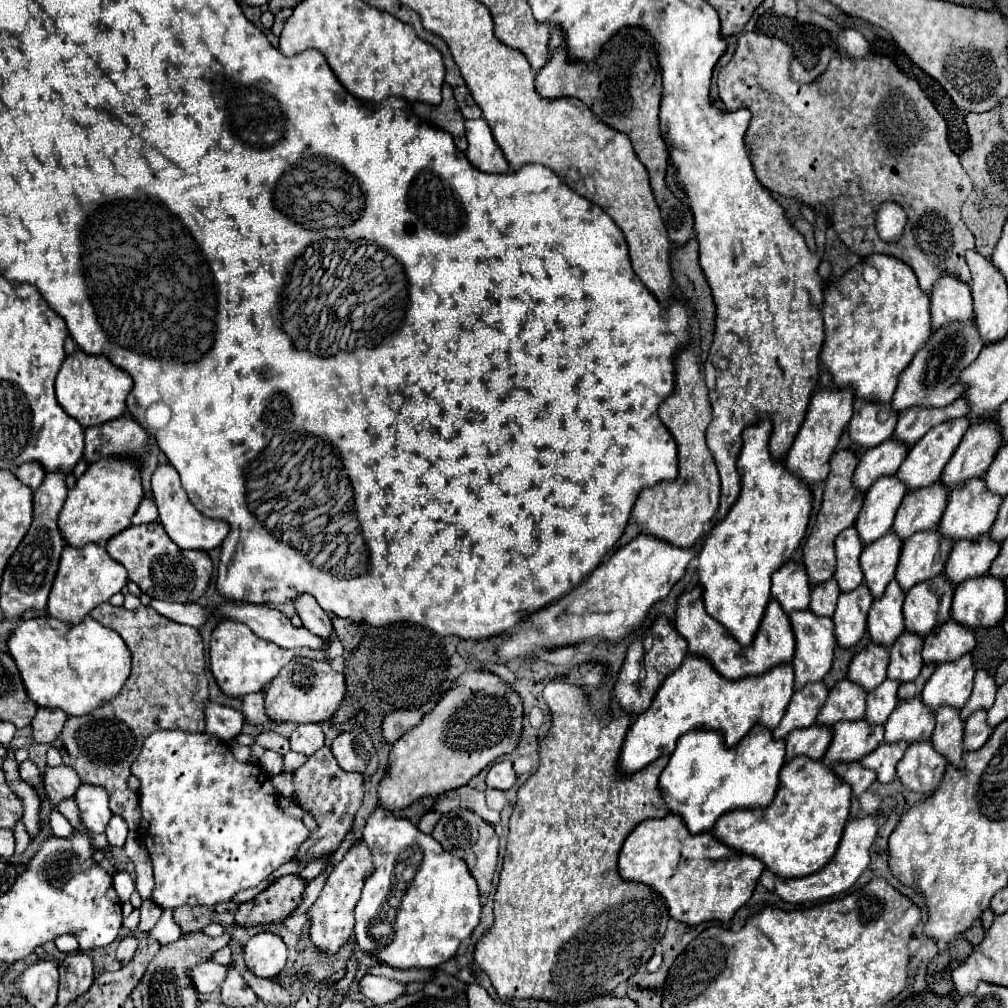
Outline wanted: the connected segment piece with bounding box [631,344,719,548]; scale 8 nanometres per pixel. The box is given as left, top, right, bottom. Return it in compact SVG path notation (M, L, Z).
M695 344L685 346L675 356L675 390L671 398L665 398L659 406L659 418L673 434L679 448L679 474L673 482L661 482L653 488L645 488L633 508L633 522L641 526L645 534L653 534L673 546L691 548L711 528L713 516L719 508L719 474L715 460L705 444L705 430L713 420L709 402L709 390L699 368Z

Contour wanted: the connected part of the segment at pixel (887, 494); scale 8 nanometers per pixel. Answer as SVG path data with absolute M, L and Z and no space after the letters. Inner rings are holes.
M893 476L879 478L865 496L863 508L855 522L863 544L871 544L891 530L897 506L905 496L905 486Z

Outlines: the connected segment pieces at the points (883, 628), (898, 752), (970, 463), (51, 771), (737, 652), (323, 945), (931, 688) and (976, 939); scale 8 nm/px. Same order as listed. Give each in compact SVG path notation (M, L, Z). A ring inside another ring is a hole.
M891 580L883 596L873 600L873 606L867 616L867 628L875 642L891 646L891 642L897 640L897 636L905 630L903 598L905 592L897 584L897 580Z
M883 742L881 746L877 746L877 750L873 750L873 754L867 754L865 758L861 758L861 764L865 768L875 770L877 780L885 784L895 778L897 762L903 758L905 750L907 750L905 742L897 742L897 746L889 746L887 742Z
M993 416L993 422L985 422L987 426L969 426L959 448L947 462L941 482L949 488L955 488L957 484L969 480L969 478L981 478L985 476L989 464L993 462L1001 438L997 438L997 418Z
M57 766L57 768L45 768L43 770L45 790L51 800L53 810L57 810L57 804L65 798L73 798L77 792L77 786L81 786L81 778L77 778L77 772L69 766Z
M695 586L693 590L683 592L677 598L675 628L689 642L689 652L691 654L709 658L713 662L713 666L717 668L717 672L723 674L729 680L737 680L737 678L745 678L745 676L753 676L753 674L763 674L763 672L767 672L769 668L773 668L777 664L791 662L793 652L795 652L793 630L789 626L789 618L781 610L781 604L773 598L771 598L771 602L769 602L769 606L763 614L763 620L759 624L755 640L747 648L737 644L737 640L725 630L725 626L721 626L721 622L717 622L715 618L709 618L709 614L705 612L701 586Z
M361 840L329 872L319 898L307 910L307 918L311 922L311 926L309 926L309 938L311 938L311 944L315 946L317 952L321 952L325 956L333 956L333 954L337 954L353 938L353 926L355 926L353 910L355 910L355 906L359 902L365 878L369 878L369 874L373 874L373 870L375 870L375 866L373 866L373 854L371 854L371 850Z
M965 654L965 658L957 658L957 662L937 666L921 692L923 702L931 710L937 710L945 704L963 708L973 690L973 676L975 668L971 654Z
M975 920L975 922L973 922L973 926L971 926L969 930L965 930L965 932L963 932L963 938L965 938L965 940L969 940L973 946L981 944L983 936L985 936L985 930L983 930L983 926L981 926L981 920Z

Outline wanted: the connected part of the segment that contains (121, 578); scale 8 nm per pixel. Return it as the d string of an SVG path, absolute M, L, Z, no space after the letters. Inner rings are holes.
M87 544L83 548L65 546L49 594L49 604L47 604L49 616L71 624L79 624L95 606L107 602L113 594L121 592L125 584L127 584L125 568L117 560L113 560L101 544Z

